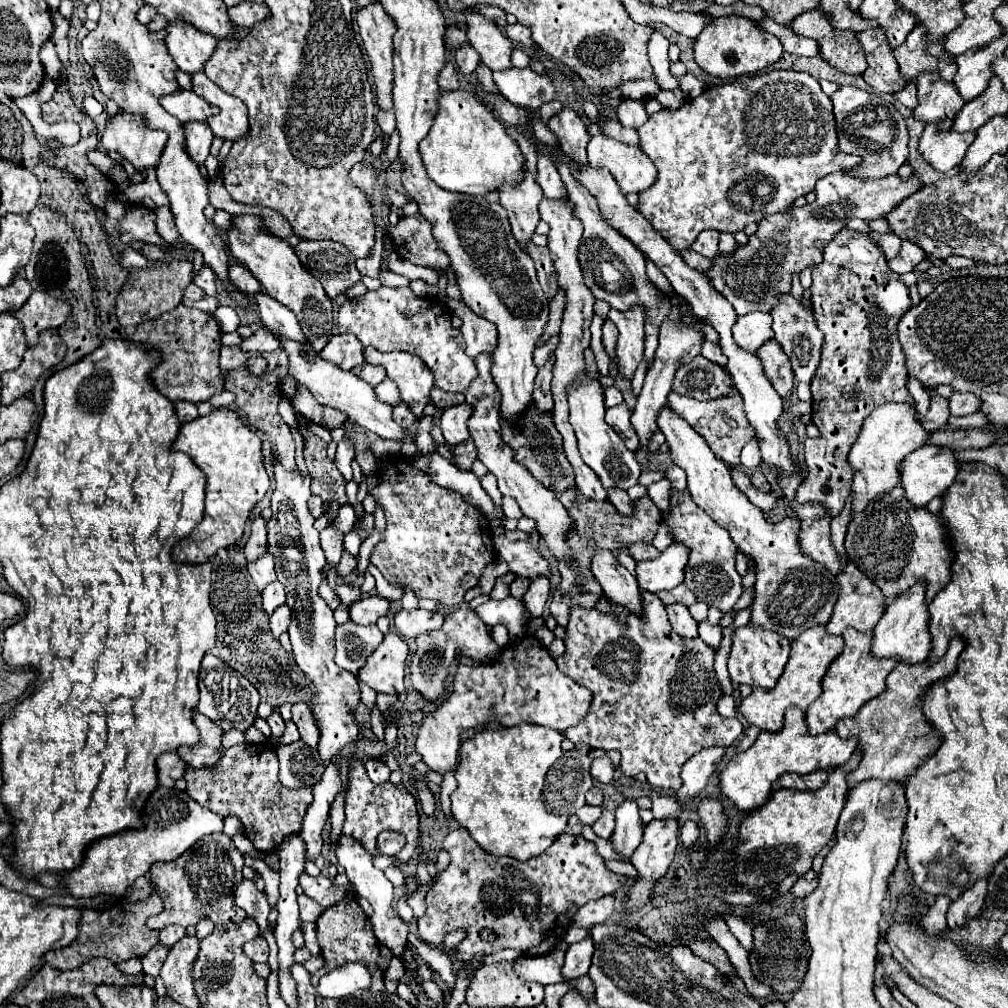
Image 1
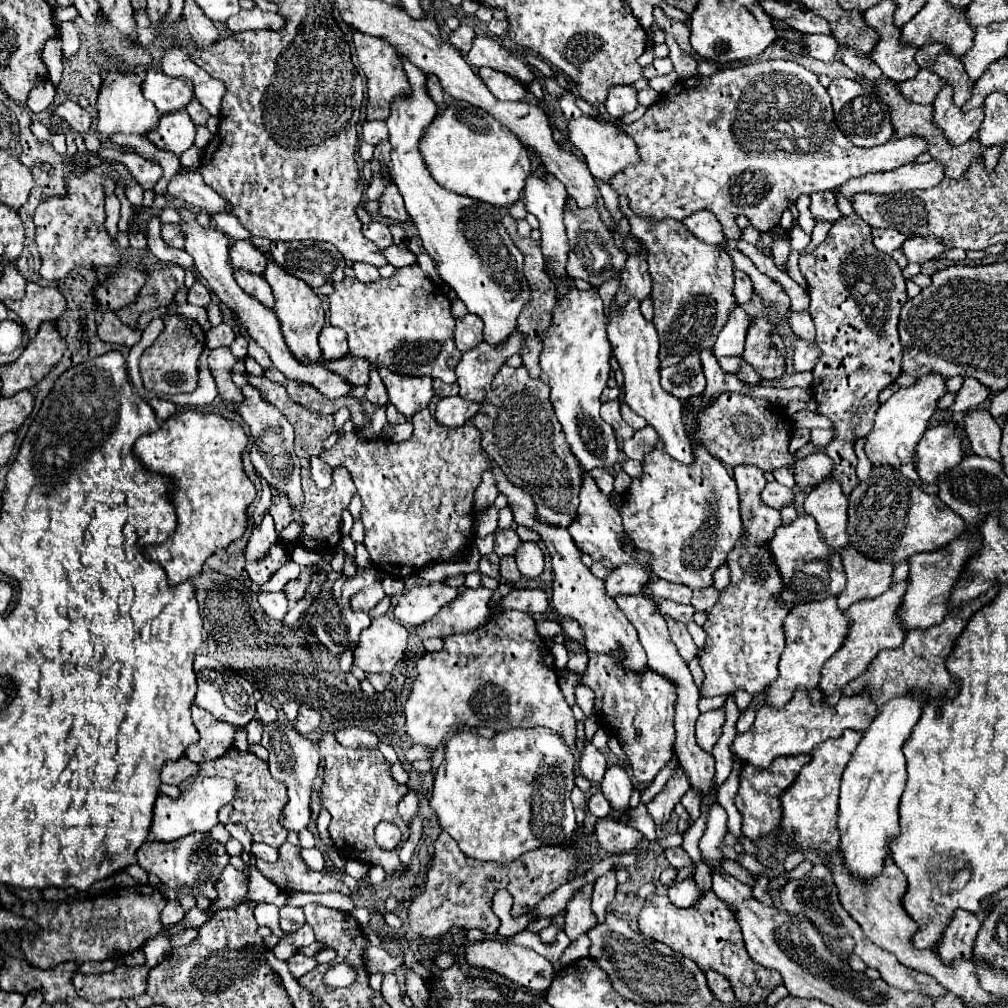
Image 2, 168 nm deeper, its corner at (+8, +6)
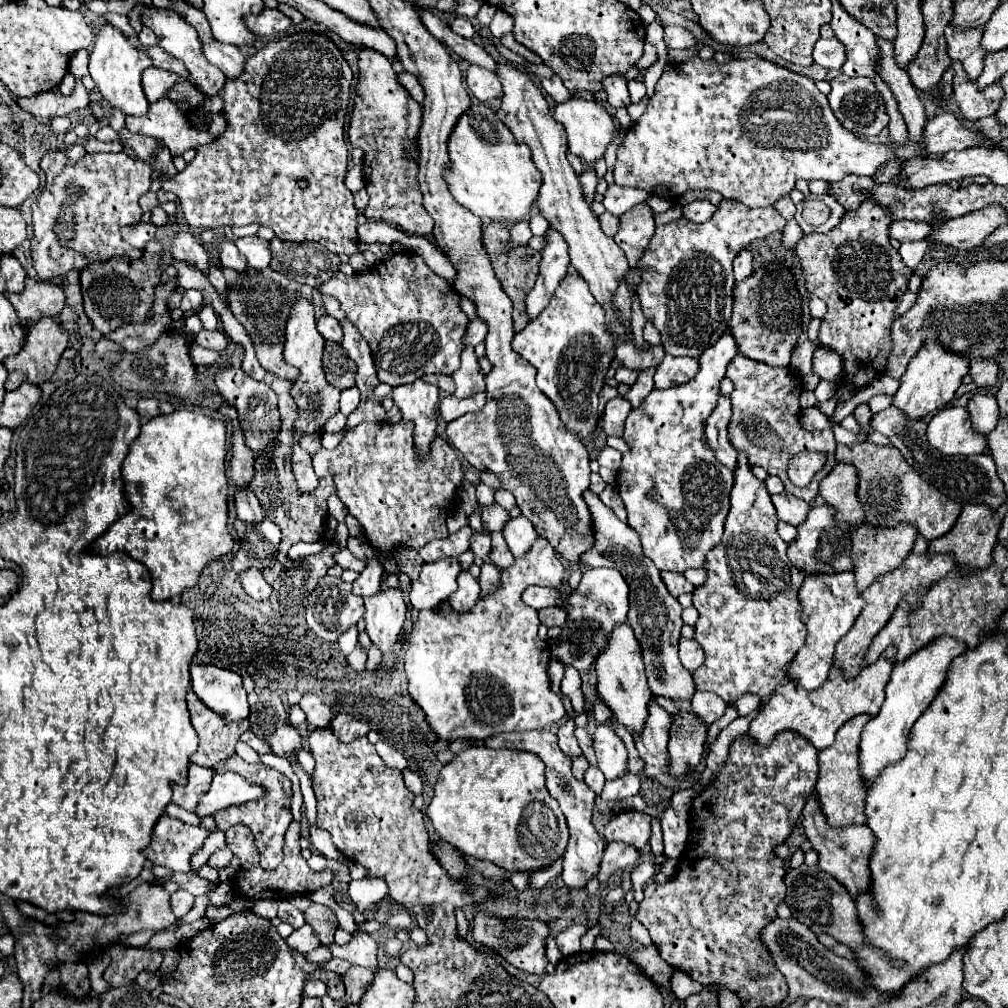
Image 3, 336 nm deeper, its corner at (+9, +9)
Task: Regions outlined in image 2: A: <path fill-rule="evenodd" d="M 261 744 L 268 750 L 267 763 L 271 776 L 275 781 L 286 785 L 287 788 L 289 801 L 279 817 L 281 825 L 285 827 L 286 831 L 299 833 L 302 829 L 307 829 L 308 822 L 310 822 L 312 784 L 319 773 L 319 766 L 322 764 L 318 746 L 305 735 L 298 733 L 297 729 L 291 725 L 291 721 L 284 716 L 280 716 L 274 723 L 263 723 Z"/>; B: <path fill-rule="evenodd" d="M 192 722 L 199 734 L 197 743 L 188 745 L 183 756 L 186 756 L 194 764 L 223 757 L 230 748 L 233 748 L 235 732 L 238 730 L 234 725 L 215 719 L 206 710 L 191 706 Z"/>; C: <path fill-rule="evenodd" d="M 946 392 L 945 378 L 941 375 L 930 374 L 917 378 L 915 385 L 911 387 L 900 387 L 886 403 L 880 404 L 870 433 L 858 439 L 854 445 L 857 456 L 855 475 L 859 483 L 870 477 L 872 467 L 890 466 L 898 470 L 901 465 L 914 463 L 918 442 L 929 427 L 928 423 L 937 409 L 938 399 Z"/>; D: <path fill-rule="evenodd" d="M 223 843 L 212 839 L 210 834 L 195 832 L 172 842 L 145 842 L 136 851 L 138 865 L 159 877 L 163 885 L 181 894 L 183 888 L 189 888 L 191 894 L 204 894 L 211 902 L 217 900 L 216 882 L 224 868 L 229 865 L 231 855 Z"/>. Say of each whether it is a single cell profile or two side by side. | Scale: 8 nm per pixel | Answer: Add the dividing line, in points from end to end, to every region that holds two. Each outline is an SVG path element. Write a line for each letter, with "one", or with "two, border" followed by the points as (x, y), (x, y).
A: one
B: one
C: two, border (865, 435), (863, 450), (873, 466)
D: one

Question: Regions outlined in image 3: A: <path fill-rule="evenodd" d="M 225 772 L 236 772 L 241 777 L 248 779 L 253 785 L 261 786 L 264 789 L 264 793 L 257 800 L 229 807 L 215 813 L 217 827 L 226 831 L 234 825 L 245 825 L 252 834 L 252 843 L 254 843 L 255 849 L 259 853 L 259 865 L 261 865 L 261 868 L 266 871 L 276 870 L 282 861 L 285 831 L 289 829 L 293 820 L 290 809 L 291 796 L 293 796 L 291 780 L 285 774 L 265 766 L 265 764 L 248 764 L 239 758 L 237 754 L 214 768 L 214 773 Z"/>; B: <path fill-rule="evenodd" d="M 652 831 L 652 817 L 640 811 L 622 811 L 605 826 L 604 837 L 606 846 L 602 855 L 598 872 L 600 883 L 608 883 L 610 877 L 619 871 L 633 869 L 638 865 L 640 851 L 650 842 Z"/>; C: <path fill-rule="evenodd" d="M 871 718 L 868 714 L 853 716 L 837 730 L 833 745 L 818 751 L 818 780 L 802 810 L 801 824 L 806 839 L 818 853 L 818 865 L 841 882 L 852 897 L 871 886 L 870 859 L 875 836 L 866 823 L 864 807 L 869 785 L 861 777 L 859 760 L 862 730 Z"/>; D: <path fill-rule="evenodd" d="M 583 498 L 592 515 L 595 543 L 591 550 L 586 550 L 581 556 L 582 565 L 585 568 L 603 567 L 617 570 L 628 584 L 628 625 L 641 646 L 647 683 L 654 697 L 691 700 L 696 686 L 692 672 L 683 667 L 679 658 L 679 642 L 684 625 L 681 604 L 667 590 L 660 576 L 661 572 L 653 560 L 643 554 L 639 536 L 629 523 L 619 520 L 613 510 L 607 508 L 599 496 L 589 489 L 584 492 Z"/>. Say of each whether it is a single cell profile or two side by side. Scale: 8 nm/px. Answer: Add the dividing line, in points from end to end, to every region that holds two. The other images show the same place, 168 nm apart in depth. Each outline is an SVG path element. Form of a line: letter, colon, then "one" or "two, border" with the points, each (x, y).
A: one
B: two, border (606, 842), (622, 841), (640, 850)
C: two, border (814, 793), (825, 819), (836, 828), (849, 824), (865, 823)
D: one

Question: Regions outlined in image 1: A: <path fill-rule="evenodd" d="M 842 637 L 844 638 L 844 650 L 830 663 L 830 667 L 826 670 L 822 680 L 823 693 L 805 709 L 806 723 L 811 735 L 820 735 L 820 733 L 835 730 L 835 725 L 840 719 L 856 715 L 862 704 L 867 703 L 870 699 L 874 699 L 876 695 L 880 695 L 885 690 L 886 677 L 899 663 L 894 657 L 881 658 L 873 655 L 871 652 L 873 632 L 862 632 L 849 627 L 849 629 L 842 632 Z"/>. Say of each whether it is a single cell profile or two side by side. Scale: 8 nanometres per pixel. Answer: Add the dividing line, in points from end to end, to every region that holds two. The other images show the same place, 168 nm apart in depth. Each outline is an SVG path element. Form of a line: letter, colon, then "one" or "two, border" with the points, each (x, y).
A: one

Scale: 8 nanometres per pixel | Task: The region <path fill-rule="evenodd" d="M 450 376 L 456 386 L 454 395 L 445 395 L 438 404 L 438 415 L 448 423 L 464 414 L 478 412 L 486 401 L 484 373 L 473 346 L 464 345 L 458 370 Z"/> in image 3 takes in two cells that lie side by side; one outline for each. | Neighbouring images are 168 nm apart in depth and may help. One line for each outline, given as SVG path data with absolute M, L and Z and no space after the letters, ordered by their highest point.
M464 345L458 370L450 376L456 386L454 392L456 398L469 398L472 394L486 390L484 373L480 368L478 357L475 356L473 346Z
M486 392L472 394L469 398L456 398L454 395L445 395L438 404L438 415L443 417L445 422L457 420L467 413L478 412L485 404Z

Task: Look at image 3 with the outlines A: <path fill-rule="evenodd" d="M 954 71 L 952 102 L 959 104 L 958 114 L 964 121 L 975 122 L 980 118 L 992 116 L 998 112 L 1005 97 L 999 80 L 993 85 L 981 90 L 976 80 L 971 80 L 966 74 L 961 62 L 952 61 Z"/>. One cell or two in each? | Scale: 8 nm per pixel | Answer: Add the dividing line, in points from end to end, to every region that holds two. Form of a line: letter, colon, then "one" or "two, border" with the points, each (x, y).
A: one

